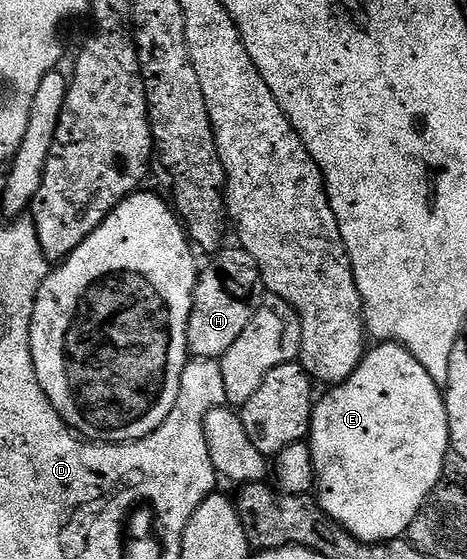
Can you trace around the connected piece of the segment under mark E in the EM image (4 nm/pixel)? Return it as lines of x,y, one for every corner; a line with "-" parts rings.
386,341
375,345
368,350
359,362
359,368
352,373
343,383
336,383
330,388
331,391
323,400
314,404
311,413
311,429
309,432
309,446
311,448
311,466
315,468
314,490
321,509
337,525
344,527
353,537
360,539
363,543
385,543
388,539
397,539
406,536
413,517
417,517
419,510
427,504
427,499
439,483
443,475
443,462
446,461
451,447
451,434
449,433
449,421
447,420
447,401
440,384
429,377
427,370
407,352
407,348
397,343

